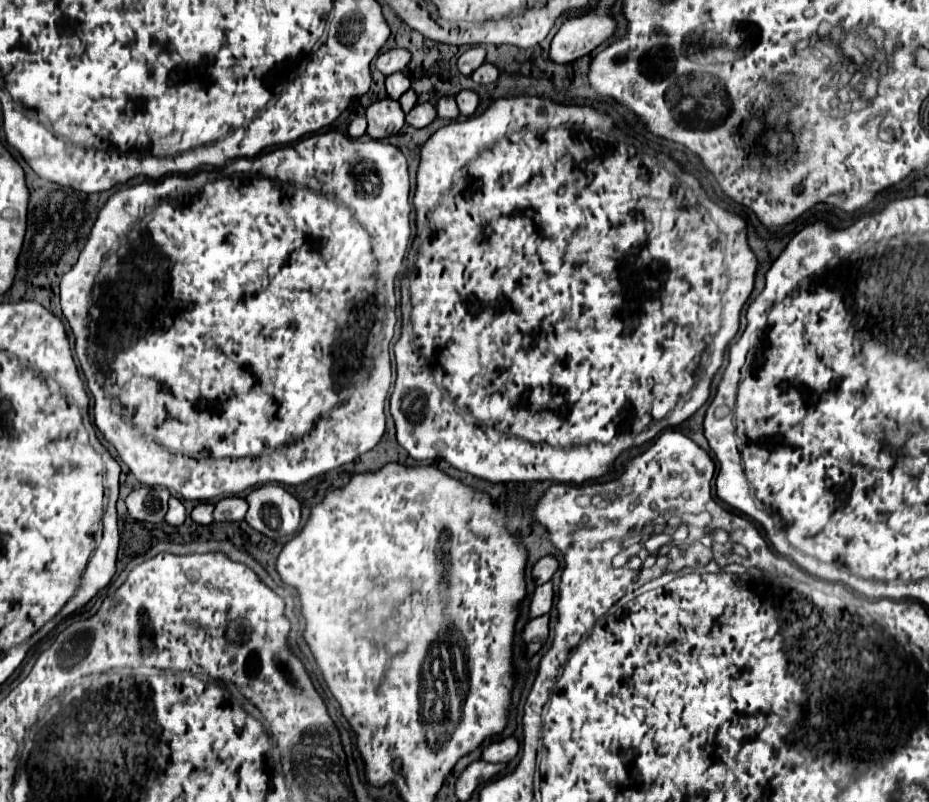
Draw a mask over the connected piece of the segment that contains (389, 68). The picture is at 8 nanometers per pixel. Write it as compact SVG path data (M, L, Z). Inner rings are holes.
M391 49L391 51L387 51L387 53L383 53L383 55L377 57L375 67L377 67L383 75L391 75L391 73L403 71L405 65L409 63L409 59L411 59L409 51L405 51L405 49Z

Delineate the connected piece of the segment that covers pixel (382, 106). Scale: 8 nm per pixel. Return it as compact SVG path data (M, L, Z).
M381 99L369 105L367 109L367 133L373 139L385 139L395 135L405 125L405 113L399 107L399 101Z

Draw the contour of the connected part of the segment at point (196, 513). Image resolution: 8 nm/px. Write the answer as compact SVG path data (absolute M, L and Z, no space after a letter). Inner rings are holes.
M199 503L191 511L191 519L199 525L209 525L209 523L213 523L213 509L215 509L213 503Z

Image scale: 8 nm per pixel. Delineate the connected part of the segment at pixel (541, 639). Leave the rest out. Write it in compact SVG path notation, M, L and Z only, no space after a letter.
M549 615L531 619L525 629L523 629L523 645L525 645L525 655L533 655L541 649L541 645L547 641L549 637Z

